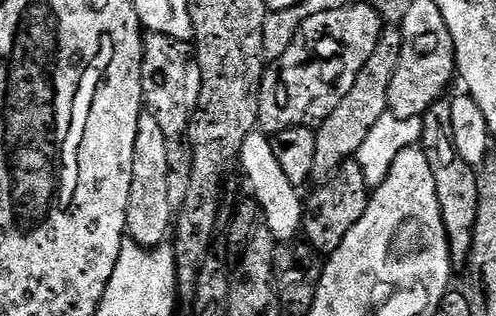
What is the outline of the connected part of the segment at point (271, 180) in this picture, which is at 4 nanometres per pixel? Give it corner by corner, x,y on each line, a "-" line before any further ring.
263,133
248,135
240,150
238,162
244,166
244,175
252,186
251,198
262,212
263,226
268,227
280,243
293,242
301,234
304,225
305,200
302,195
300,199
301,192
292,184
290,177
282,173
274,157
271,138

